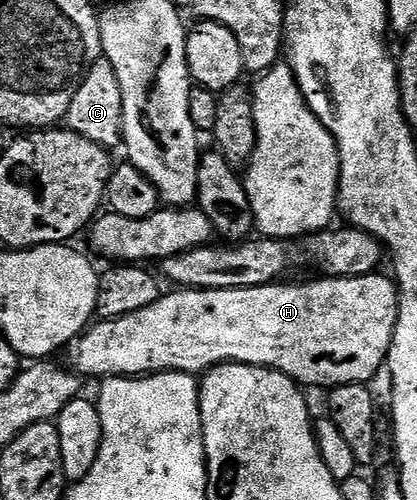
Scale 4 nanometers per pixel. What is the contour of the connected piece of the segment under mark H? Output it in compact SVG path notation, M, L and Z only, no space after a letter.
M376 271L374 273L366 273L363 277L328 277L324 276L323 281L311 281L308 285L283 285L284 283L272 283L269 285L262 285L261 287L249 287L248 289L185 289L182 287L176 288L175 293L164 292L158 299L157 303L149 303L149 307L141 307L141 311L133 311L129 315L121 315L120 317L112 317L110 319L99 319L94 322L70 346L69 352L71 352L71 359L77 365L75 366L82 374L88 373L91 377L99 377L98 379L106 379L108 377L141 377L144 375L150 375L153 373L189 373L192 375L202 375L211 369L214 365L225 365L228 363L234 363L237 365L260 365L263 369L277 369L280 373L291 377L293 380L298 381L300 386L308 387L307 385L327 385L326 387L334 387L337 385L348 385L349 383L367 383L370 382L370 377L380 368L384 368L387 360L387 354L391 351L391 340L395 334L395 324L399 318L399 286L390 276L382 277L382 272Z

